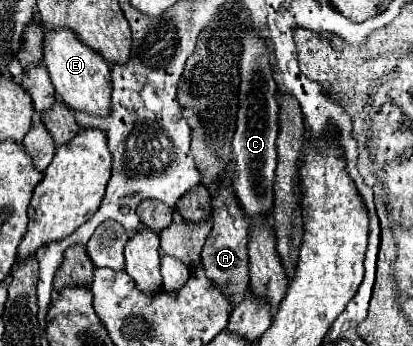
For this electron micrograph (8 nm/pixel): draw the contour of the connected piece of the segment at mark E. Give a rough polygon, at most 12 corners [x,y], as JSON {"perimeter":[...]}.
{"perimeter":[[72,29],[46,31],[44,65],[70,109],[108,115],[108,63]]}

